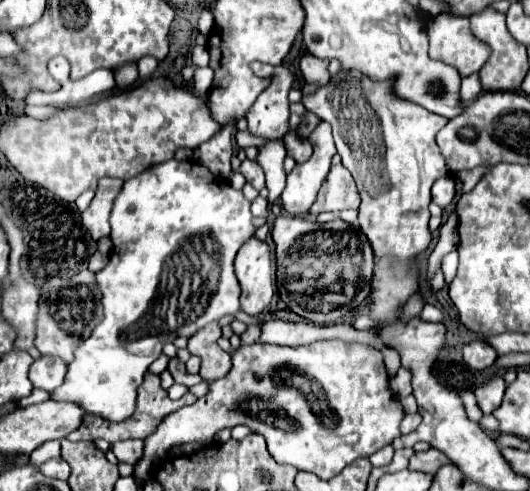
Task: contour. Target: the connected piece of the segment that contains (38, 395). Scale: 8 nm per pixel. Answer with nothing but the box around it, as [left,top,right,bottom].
[17,388,49,406]

